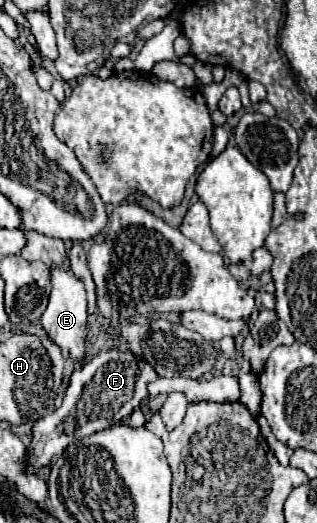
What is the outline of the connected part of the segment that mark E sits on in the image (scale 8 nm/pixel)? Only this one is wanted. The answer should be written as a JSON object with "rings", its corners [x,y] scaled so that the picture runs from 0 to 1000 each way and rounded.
{"rings":[[[158,512],[158,577],[151,589],[139,593],[126,620],[145,631],[145,639],[196,665],[208,681],[227,681],[240,688],[265,685],[265,650],[274,639],[278,581],[271,572],[271,554],[259,535],[233,528],[227,516],[202,512]]]}

